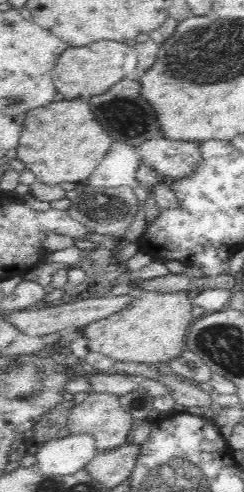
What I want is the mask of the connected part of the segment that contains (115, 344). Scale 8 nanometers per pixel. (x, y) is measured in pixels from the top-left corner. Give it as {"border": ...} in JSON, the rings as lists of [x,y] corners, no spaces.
{"border":[[[140,291],[124,309],[84,327],[89,350],[97,351],[115,362],[166,363],[177,358],[186,348],[185,336],[193,317],[189,291]]]}

